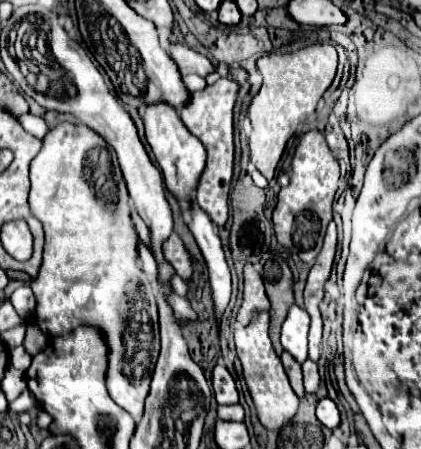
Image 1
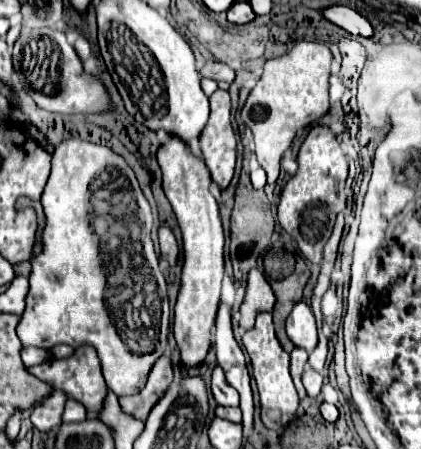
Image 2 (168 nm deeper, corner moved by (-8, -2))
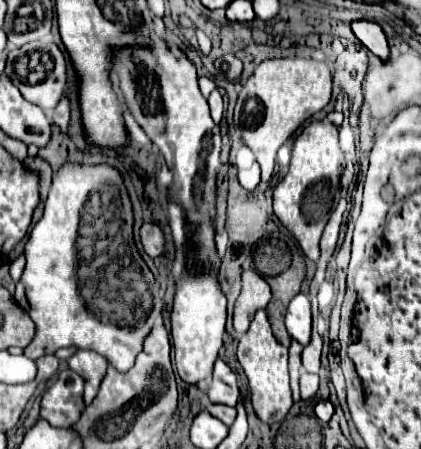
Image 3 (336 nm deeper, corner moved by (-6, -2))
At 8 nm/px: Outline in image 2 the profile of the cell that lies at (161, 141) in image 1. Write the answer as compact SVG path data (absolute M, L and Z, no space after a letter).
M171 137L171 141L159 149L157 161L163 171L163 191L175 211L177 223L183 233L183 271L181 289L175 303L173 335L181 351L183 367L199 367L211 347L211 329L215 325L221 295L223 227L219 207L209 191L209 169L197 155L191 153L187 143L177 137Z

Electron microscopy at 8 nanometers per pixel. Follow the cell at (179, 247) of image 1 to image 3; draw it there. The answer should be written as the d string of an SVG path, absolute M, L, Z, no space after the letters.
M145 223L141 227L141 241L143 241L143 247L147 251L149 257L159 257L163 255L163 249L165 249L165 235L161 231L159 225L155 223Z

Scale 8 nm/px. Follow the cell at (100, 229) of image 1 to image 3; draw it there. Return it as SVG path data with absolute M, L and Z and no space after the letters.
M65 163L61 169L57 169L49 195L45 199L45 211L43 217L39 219L37 225L33 225L29 233L29 241L25 245L25 271L21 281L17 283L15 299L17 303L29 313L29 317L35 323L35 337L33 341L25 347L25 357L29 359L39 359L43 355L55 353L61 347L77 347L77 349L91 349L99 355L103 355L119 373L127 373L133 365L137 355L141 353L145 337L151 333L151 317L141 321L137 329L117 329L115 325L101 325L89 309L85 309L85 303L81 301L81 291L77 289L77 229L79 229L79 219L81 219L81 209L91 195L91 191L99 191L99 175L121 175L115 167L111 165L81 165L81 163Z

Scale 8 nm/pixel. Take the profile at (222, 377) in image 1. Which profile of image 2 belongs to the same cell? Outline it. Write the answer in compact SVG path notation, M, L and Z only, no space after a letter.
M217 365L211 375L211 393L217 405L239 405L239 393L227 383L223 369Z

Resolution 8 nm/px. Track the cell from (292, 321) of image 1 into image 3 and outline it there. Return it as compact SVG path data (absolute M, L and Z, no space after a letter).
M299 293L297 297L293 297L293 301L289 303L289 309L287 309L287 315L285 315L285 327L295 341L299 341L301 345L309 345L311 305L309 305L307 295Z

